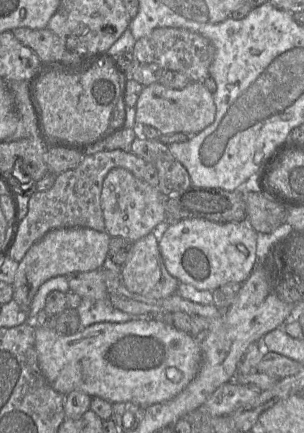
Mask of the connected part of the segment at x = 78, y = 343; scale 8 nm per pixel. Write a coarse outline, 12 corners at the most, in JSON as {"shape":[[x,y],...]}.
{"shape":[[153,319],[36,327],[40,370],[147,408],[202,361],[194,336]]}

